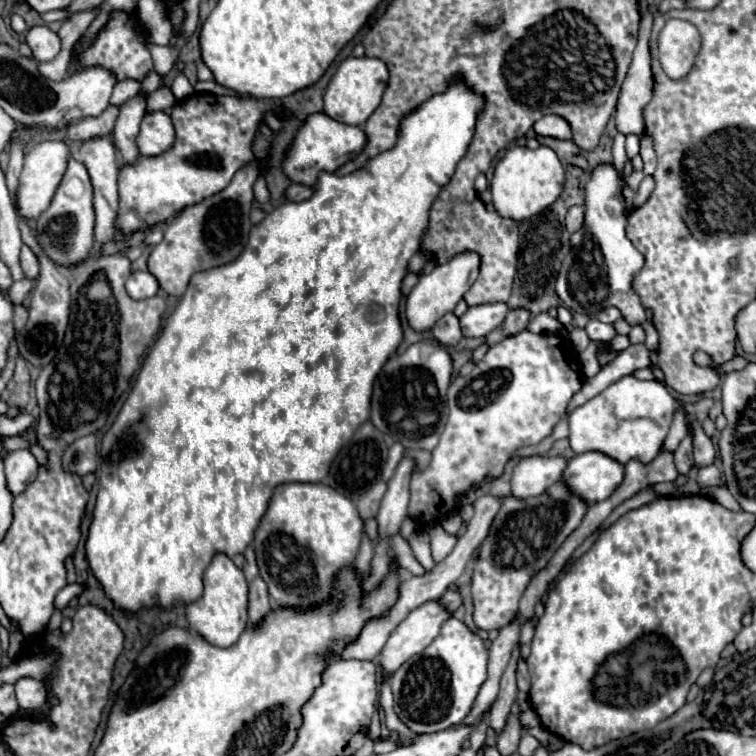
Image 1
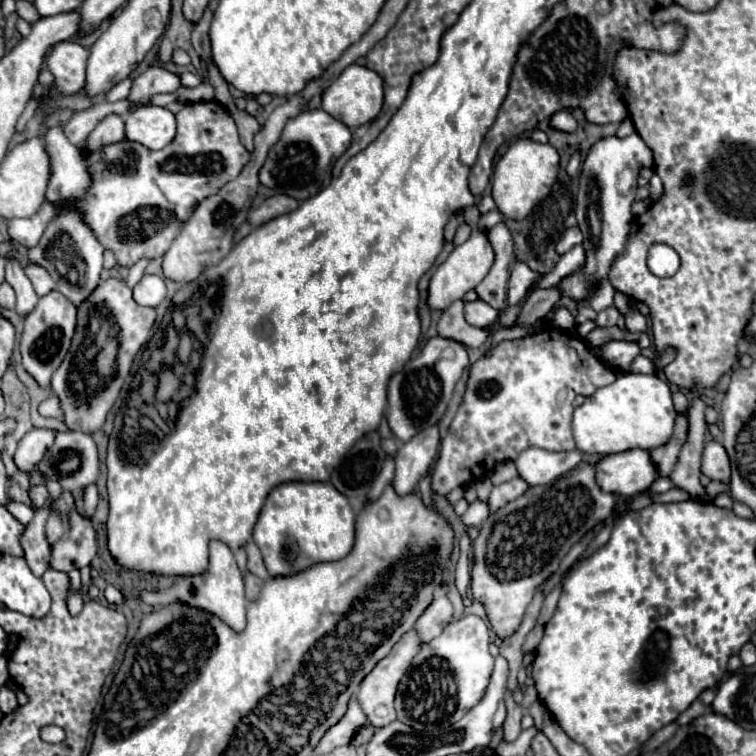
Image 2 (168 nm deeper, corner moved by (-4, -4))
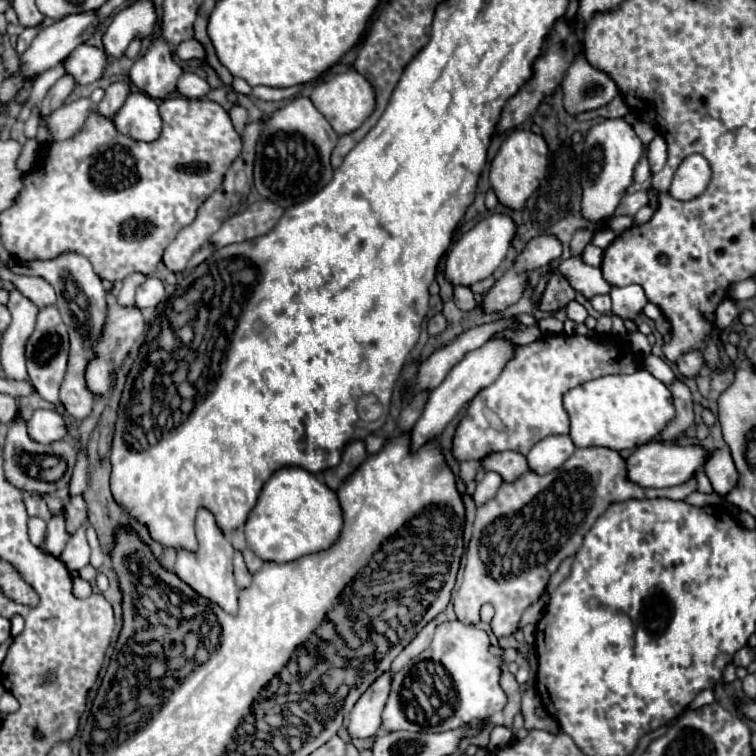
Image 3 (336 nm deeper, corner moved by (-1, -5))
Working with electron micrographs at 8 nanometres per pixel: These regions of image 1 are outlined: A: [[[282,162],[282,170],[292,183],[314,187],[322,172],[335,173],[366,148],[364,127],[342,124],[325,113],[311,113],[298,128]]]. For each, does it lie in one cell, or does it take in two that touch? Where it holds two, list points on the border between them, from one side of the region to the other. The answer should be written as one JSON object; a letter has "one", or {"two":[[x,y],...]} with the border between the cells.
{"A":"one"}

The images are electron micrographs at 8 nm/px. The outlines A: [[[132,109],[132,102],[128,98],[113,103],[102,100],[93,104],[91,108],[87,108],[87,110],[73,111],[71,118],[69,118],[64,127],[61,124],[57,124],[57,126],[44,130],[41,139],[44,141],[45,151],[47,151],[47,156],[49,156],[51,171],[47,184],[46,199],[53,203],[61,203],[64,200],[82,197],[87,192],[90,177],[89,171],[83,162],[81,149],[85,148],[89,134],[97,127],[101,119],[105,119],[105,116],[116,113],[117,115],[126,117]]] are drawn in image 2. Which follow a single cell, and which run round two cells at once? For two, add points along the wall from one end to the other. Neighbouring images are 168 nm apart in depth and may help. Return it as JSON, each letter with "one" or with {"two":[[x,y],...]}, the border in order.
{"A":{"two":[[64,127],[63,132],[66,139],[80,150]]}}

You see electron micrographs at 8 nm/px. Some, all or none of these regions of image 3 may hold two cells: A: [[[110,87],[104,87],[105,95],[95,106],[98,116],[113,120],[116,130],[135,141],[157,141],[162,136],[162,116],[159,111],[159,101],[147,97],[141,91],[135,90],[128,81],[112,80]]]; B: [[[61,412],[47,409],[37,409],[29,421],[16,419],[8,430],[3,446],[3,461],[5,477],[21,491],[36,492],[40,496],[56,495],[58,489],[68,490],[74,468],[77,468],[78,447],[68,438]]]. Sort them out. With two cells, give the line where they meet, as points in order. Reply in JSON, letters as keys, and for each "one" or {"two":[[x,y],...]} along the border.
{"A":{"two":[[133,88],[113,116],[113,120]]},"B":{"two":[[27,421],[27,435],[39,443],[48,444],[60,438],[67,438]]}}

